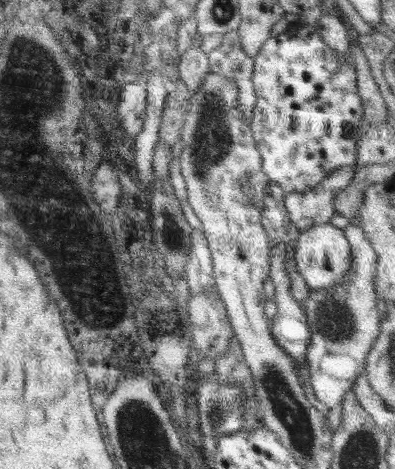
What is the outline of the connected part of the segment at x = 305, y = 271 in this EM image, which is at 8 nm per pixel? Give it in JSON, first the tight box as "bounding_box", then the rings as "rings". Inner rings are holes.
{"bounding_box":[292,222,352,290],"rings":[[[327,222],[316,224],[299,233],[292,242],[294,246],[294,264],[298,274],[311,290],[324,290],[343,283],[350,274],[352,246],[349,245],[344,231]]]}

